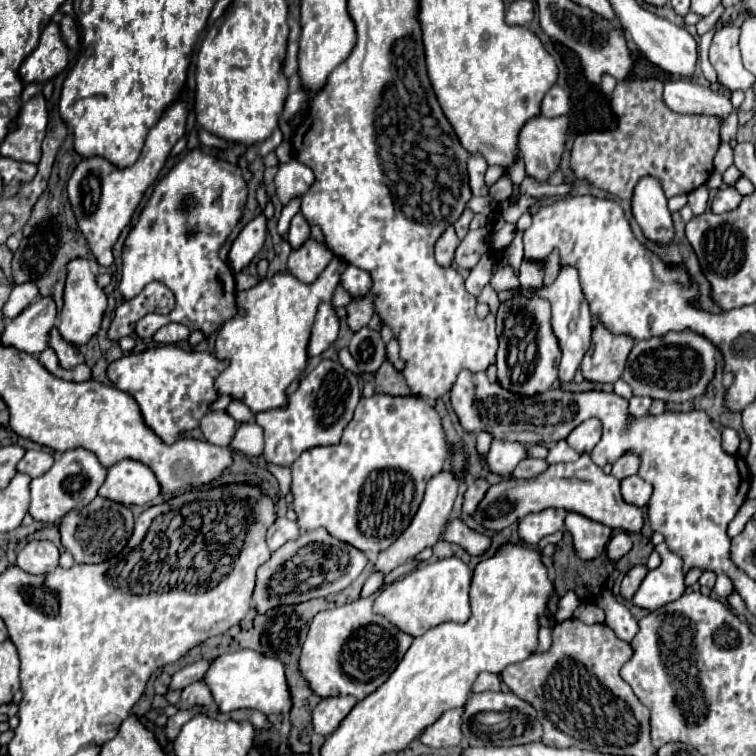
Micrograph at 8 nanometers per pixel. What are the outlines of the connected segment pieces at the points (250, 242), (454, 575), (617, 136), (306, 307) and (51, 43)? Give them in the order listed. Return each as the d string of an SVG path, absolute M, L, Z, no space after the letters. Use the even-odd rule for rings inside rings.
M259 214L257 218L253 218L235 238L231 252L229 252L229 264L233 268L233 272L241 272L263 248L265 244L265 236L267 236L267 218L265 214Z
M445 558L437 562L423 564L403 576L401 580L393 580L373 604L373 610L385 616L391 624L401 628L401 632L417 638L425 634L429 628L435 628L445 622L467 622L471 616L469 606L469 586L471 586L471 570L459 558Z
M649 78L649 80L623 80L617 82L617 88L611 96L611 108L617 116L617 126L613 130L603 132L587 132L579 134L571 148L569 168L579 180L589 182L609 194L629 200L633 196L633 188L643 176L655 176L663 184L663 192L667 198L677 194L689 194L701 184L707 182L709 174L713 172L713 158L721 144L719 140L719 124L717 116L685 116L677 114L663 102L663 82Z
M333 256L331 264L313 284L303 284L293 274L277 274L251 290L237 292L237 312L221 326L215 344L215 356L227 364L215 382L217 394L241 400L253 414L285 408L287 388L305 372L309 362L307 344L317 306L331 300L345 268L347 262Z
M51 22L39 40L39 46L25 58L19 68L19 76L23 82L47 82L57 76L67 66L67 46L61 38L61 30L57 22Z

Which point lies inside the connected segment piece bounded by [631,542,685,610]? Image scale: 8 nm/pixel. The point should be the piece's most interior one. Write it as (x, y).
(664, 584)

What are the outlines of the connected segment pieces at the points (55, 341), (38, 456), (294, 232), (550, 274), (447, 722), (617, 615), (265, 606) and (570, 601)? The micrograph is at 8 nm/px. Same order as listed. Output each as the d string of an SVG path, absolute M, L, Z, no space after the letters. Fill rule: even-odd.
M53 328L53 330L49 332L49 348L55 350L55 354L57 354L57 358L59 358L59 364L61 364L65 370L75 368L77 364L83 364L83 362L85 362L85 360L83 360L83 354L79 352L79 348L73 346L73 344L69 344L69 342L65 342L65 340L61 338L61 334L59 334L57 328Z
M27 450L21 462L17 464L17 470L23 474L29 474L31 478L43 476L53 466L53 456L43 450Z
M297 214L291 220L291 228L287 234L291 248L301 248L301 244L305 244L305 240L309 240L309 238L311 238L311 226L305 222L305 218L301 214Z
M557 250L551 252L551 256L547 258L545 262L545 284L553 284L553 280L557 278L557 272L559 272L559 258L557 258Z
M461 708L447 710L435 724L425 728L421 742L431 748L459 746L461 744Z
M603 590L597 602L599 602L599 606L605 610L605 614L607 614L605 624L607 624L621 640L631 642L633 636L639 632L637 620L633 618L633 614L631 614L623 604L619 604L619 602L611 596L609 590Z
M317 528L313 532L301 532L297 540L285 542L257 570L253 608L257 610L257 614L265 614L281 604L301 604L313 598L321 598L345 590L361 574L365 564L367 558L361 550L333 538L329 532L325 532L325 528ZM303 568L307 568L309 572L311 586L303 586Z
M573 591L567 592L558 602L558 609L557 612L555 612L555 620L557 620L557 622L569 620L580 604L580 599Z

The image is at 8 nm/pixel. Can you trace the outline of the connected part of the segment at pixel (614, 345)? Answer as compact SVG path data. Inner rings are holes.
M595 324L591 350L585 354L581 364L583 378L597 384L617 382L623 374L623 368L633 344L635 344L633 338L615 336L601 324Z

